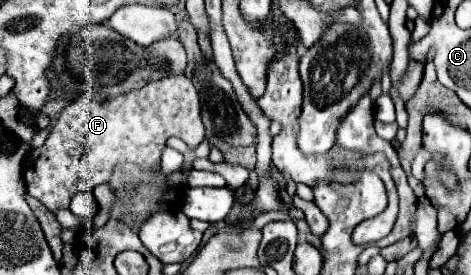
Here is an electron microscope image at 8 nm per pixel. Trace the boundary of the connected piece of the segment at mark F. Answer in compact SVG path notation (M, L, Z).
M185 75L149 81L141 89L133 89L129 93L113 97L111 101L95 101L93 95L87 93L61 111L61 117L57 125L51 129L41 151L35 149L29 153L27 165L23 169L27 193L39 199L49 211L61 207L67 209L71 195L75 195L77 191L93 191L93 187L107 183L113 165L117 163L133 161L137 165L157 165L161 161L161 151L165 147L165 141L173 135L181 137L191 147L191 151L195 151L199 143L205 139L203 123L199 117L199 95L191 79L187 79Z

